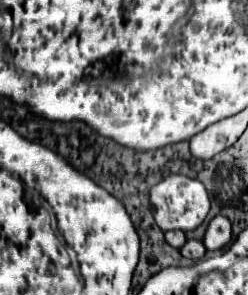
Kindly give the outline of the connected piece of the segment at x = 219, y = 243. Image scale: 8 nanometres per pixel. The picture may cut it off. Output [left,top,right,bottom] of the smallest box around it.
[204,215,232,251]

